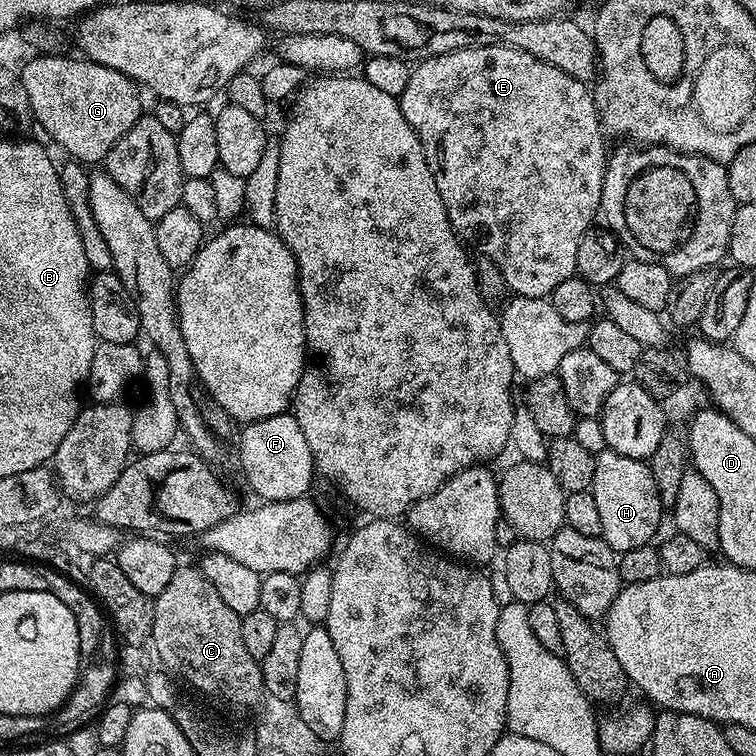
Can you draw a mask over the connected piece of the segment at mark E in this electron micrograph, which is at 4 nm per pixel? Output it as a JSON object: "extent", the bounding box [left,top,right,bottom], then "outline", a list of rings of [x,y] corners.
{"extent":[398,44,610,300],"outline":[[[491,44],[481,48],[459,48],[419,61],[412,68],[410,82],[406,82],[406,90],[402,90],[398,99],[402,114],[406,114],[406,122],[410,122],[422,142],[430,174],[434,174],[434,182],[438,182],[438,194],[442,194],[442,202],[446,206],[452,229],[461,241],[469,245],[477,244],[480,247],[479,255],[488,256],[490,262],[494,262],[494,266],[502,270],[502,278],[506,278],[509,289],[515,295],[543,300],[551,297],[554,286],[559,286],[566,282],[566,278],[576,275],[578,242],[582,242],[582,234],[586,234],[586,230],[593,227],[595,220],[592,219],[595,216],[597,219],[600,212],[604,171],[610,159],[610,152],[604,149],[606,133],[600,127],[600,113],[596,110],[596,102],[585,81],[575,80],[570,74],[534,58],[534,54],[526,54],[505,44]]]}

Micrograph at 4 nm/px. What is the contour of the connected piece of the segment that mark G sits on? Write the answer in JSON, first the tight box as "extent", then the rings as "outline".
{"extent":[19,54,142,166],"outline":[[[39,54],[31,57],[19,69],[22,78],[22,86],[26,86],[26,94],[30,98],[30,110],[32,119],[37,125],[44,127],[44,132],[60,148],[68,151],[71,159],[80,161],[85,166],[99,165],[108,152],[134,126],[134,122],[142,115],[140,109],[140,92],[135,80],[131,80],[126,74],[114,70],[110,66],[95,64],[93,60],[79,58],[75,60],[71,54],[62,56],[42,56]]]}

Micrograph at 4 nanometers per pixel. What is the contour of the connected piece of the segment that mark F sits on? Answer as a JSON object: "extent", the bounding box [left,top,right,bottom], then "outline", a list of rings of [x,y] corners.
{"extent":[240,414,316,502],"outline":[[[274,414],[270,418],[253,420],[245,423],[240,432],[240,468],[244,471],[244,480],[257,492],[264,502],[274,500],[299,500],[309,495],[308,487],[312,484],[312,476],[316,472],[316,462],[306,442],[306,434],[302,434],[302,426],[298,426],[296,416],[292,414]]]}

